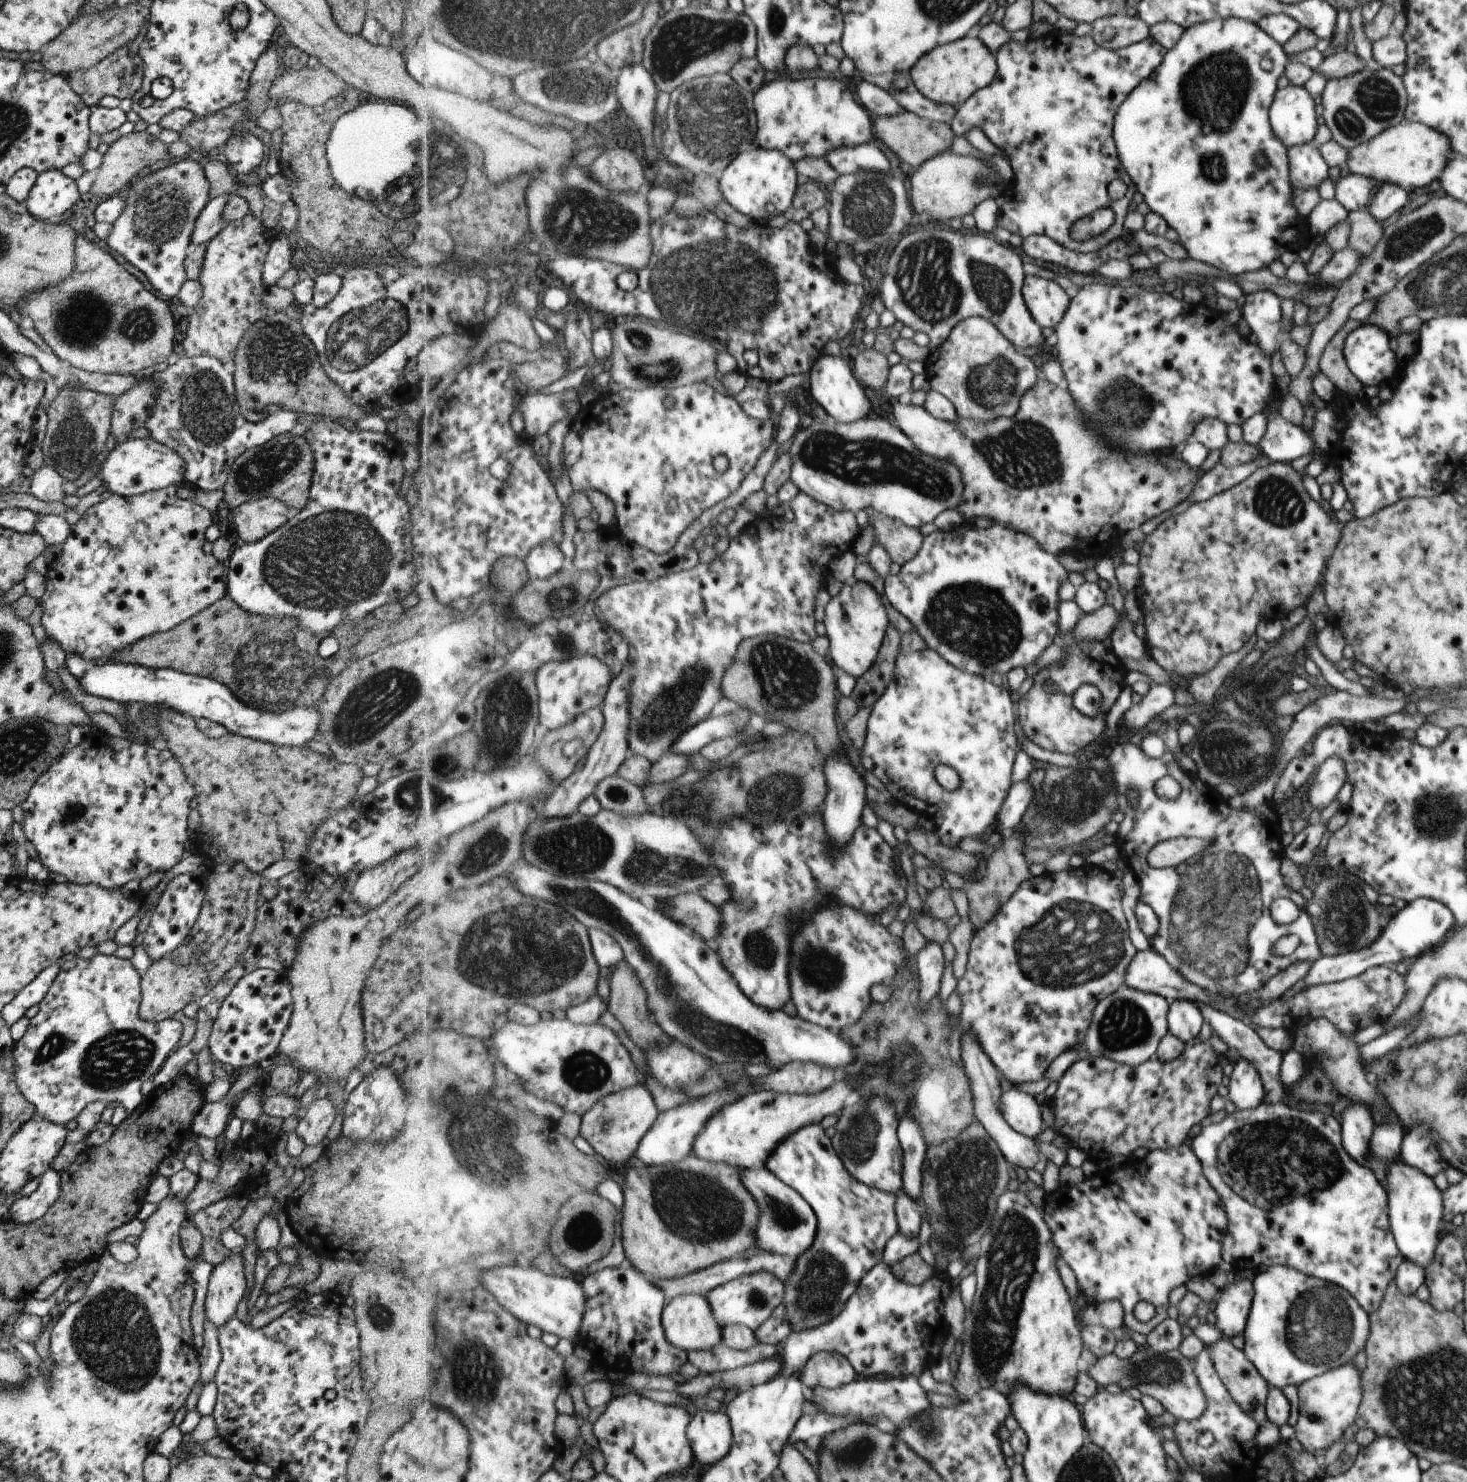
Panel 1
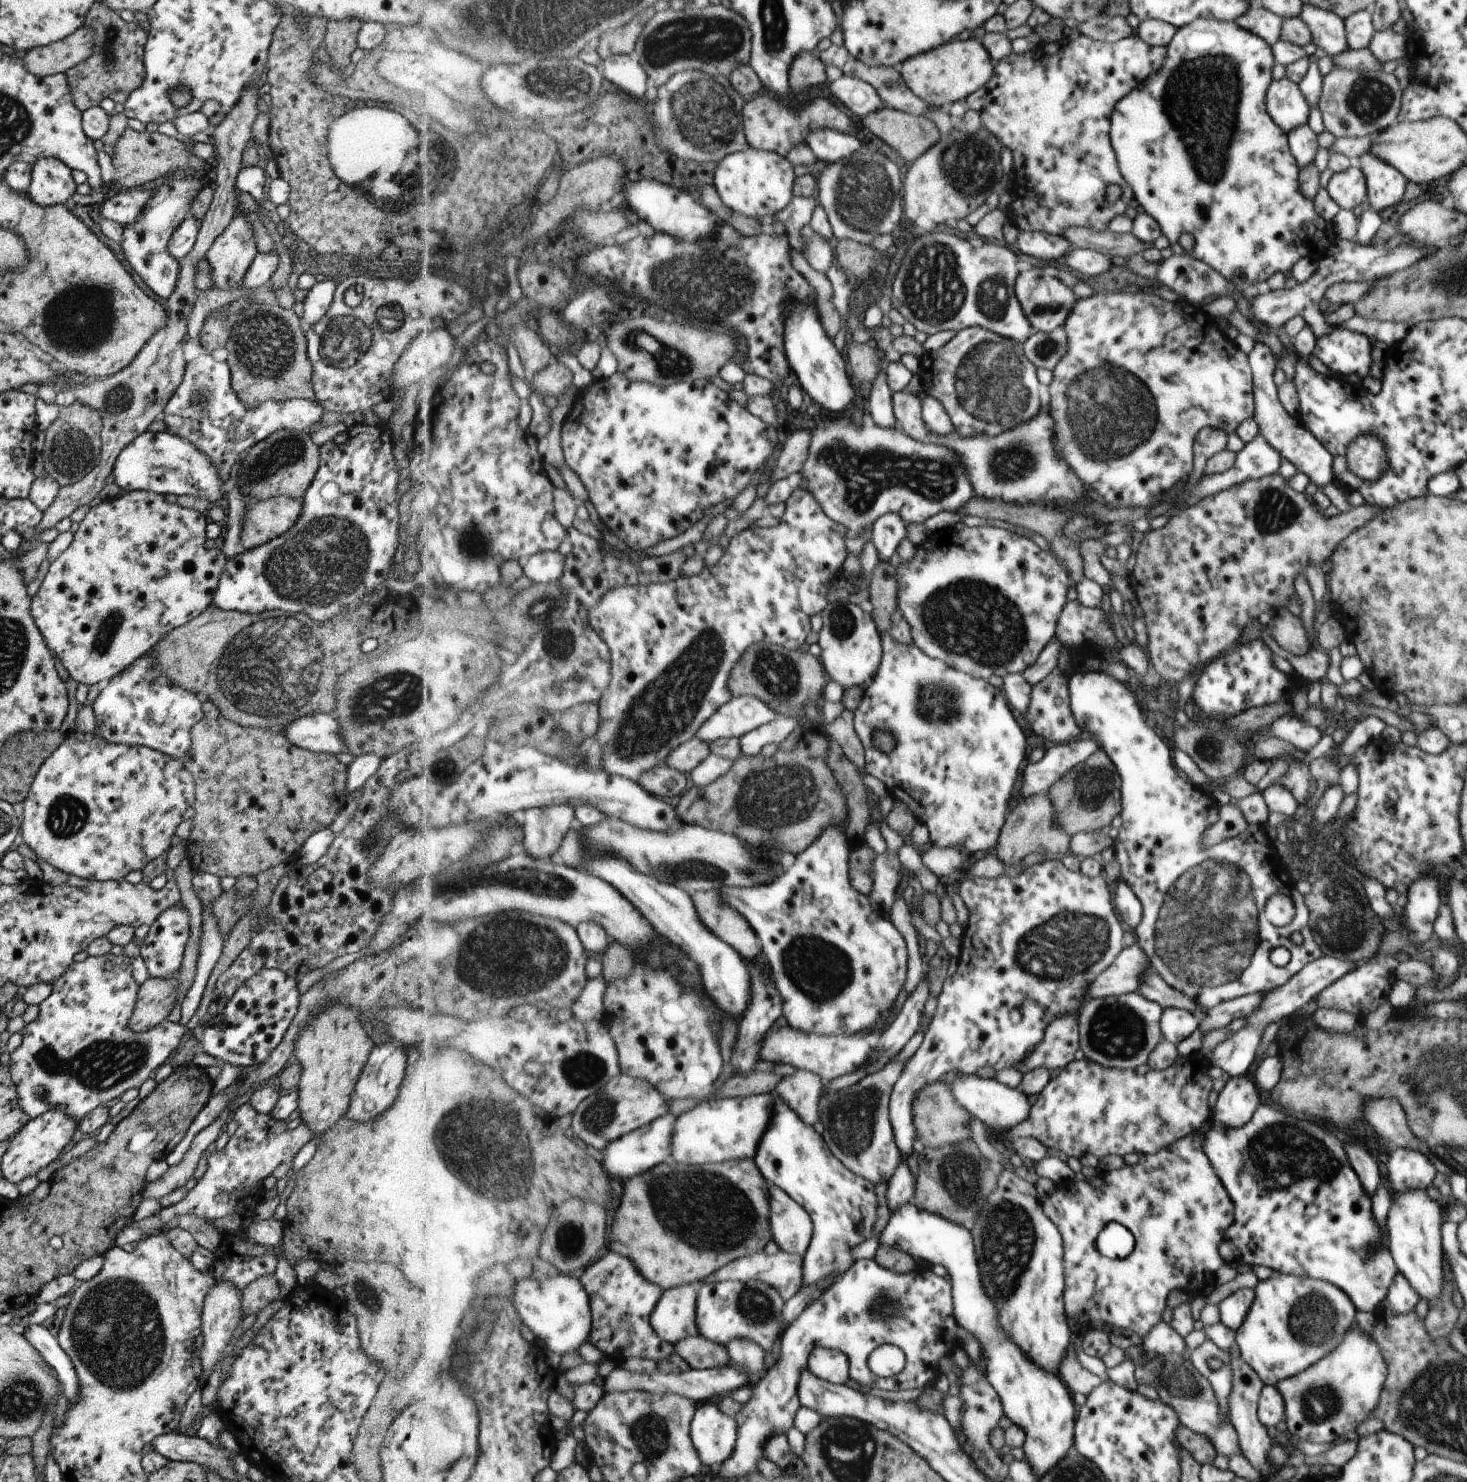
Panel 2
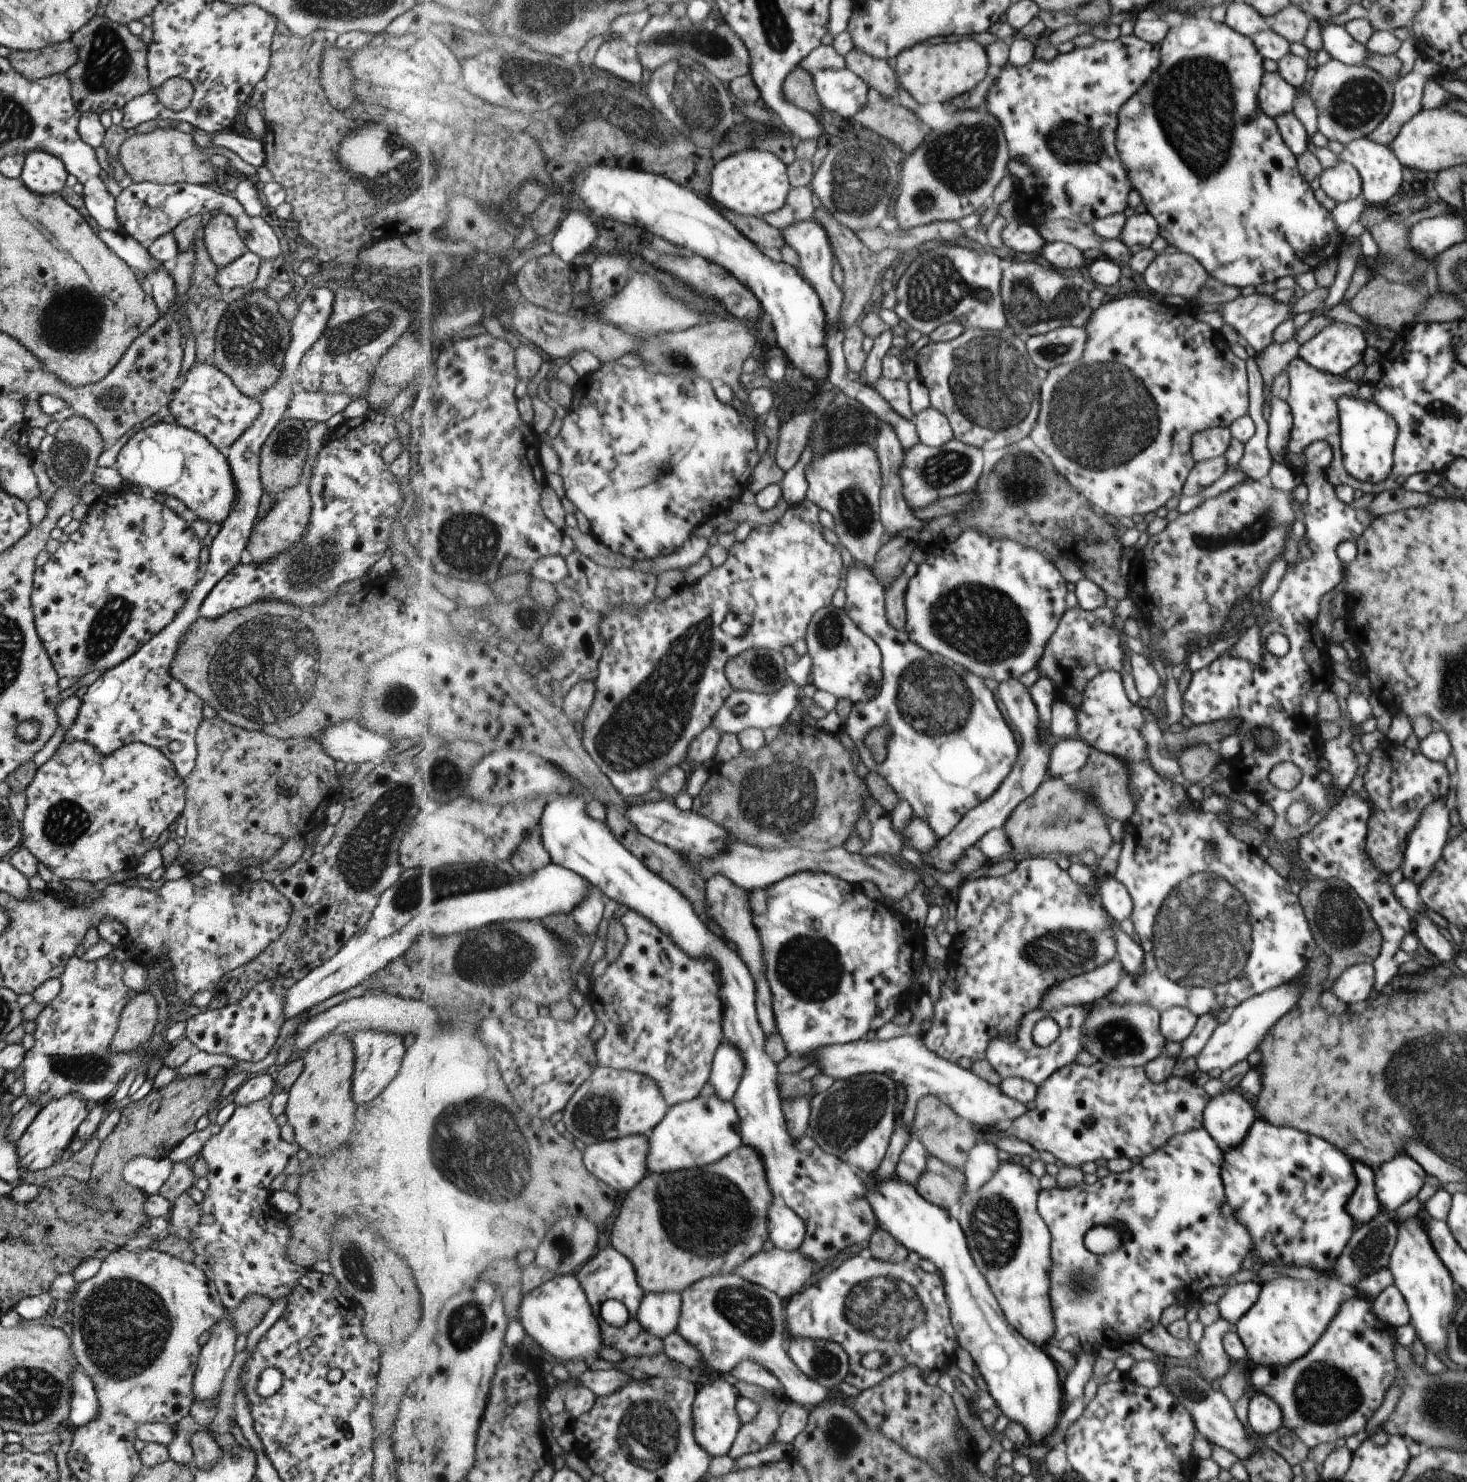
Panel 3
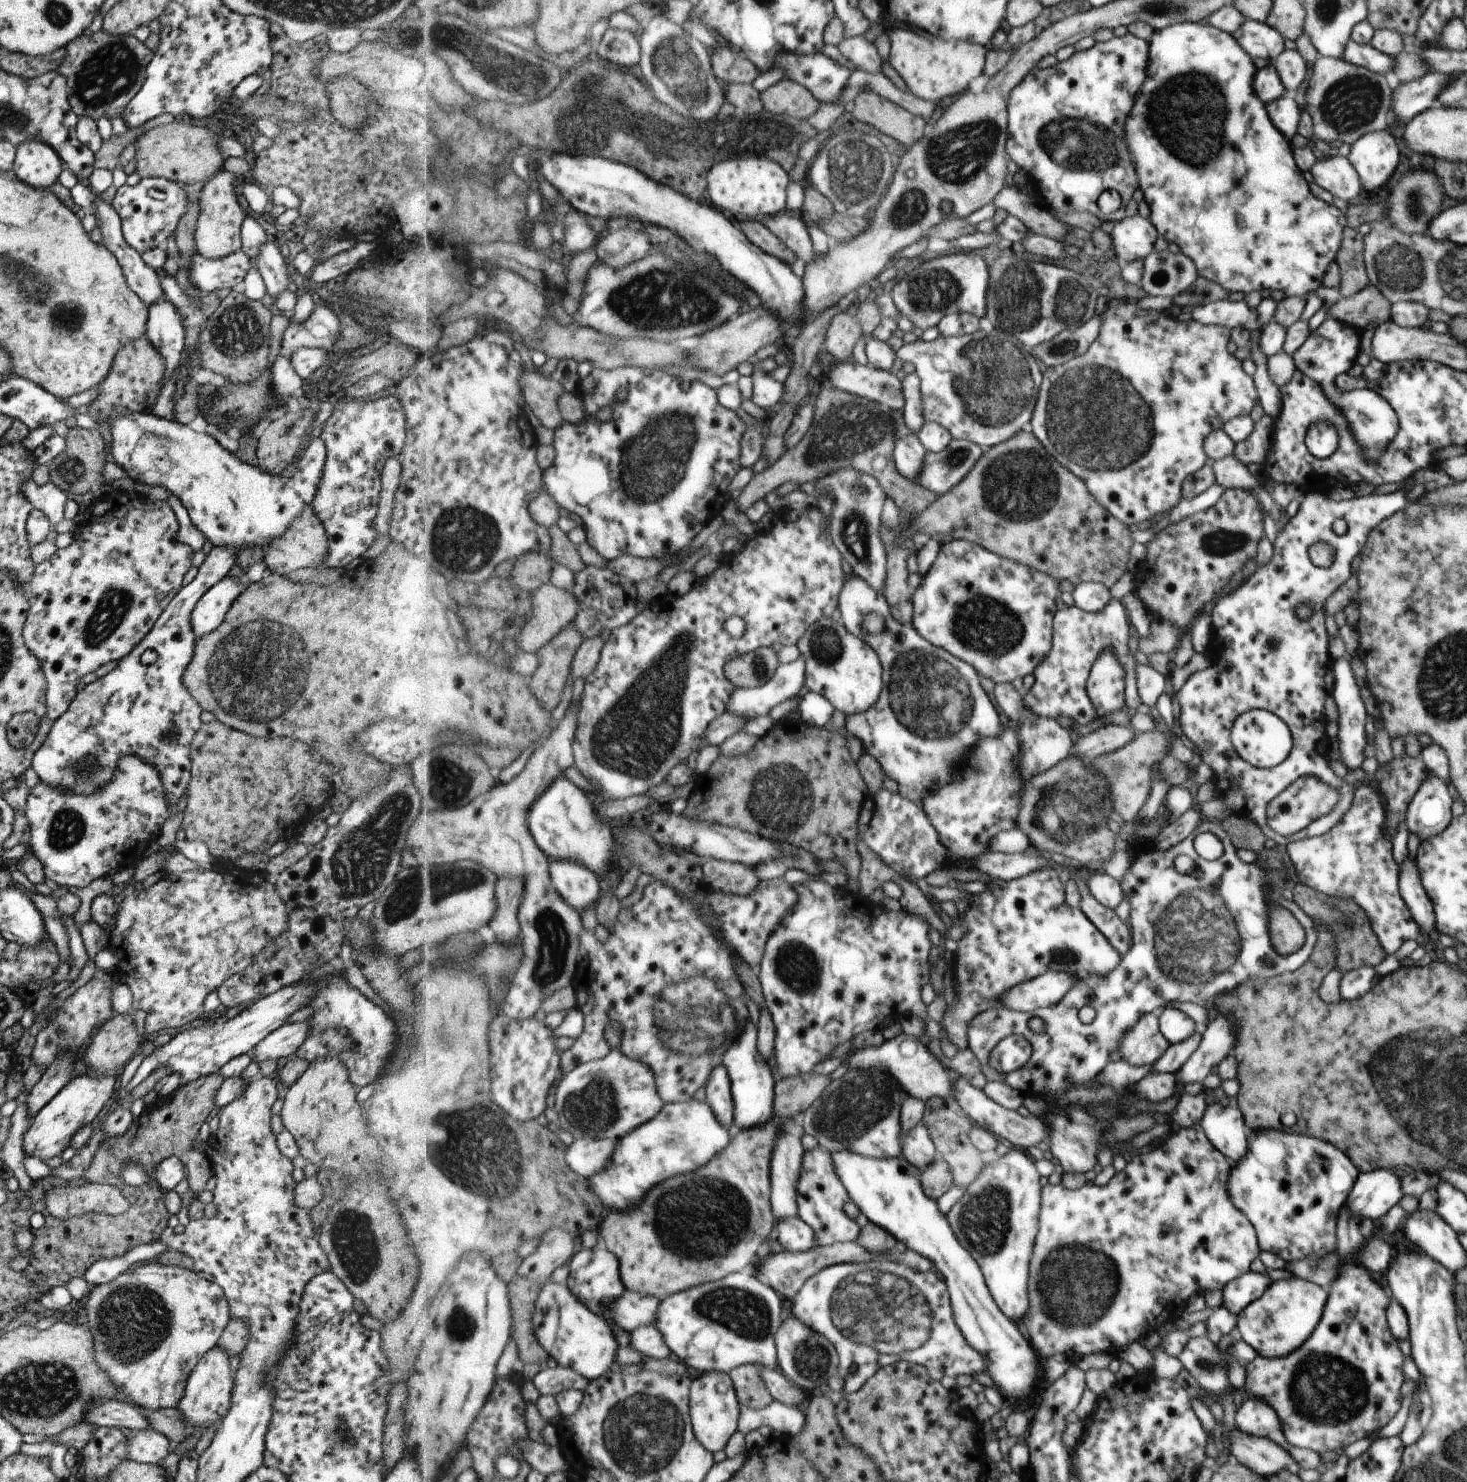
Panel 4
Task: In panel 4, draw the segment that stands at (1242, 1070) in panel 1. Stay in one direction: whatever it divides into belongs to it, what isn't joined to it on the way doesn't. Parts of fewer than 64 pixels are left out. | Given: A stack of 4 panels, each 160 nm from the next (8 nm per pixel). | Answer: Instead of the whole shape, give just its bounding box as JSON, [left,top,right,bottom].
[1199,1102,1249,1164]

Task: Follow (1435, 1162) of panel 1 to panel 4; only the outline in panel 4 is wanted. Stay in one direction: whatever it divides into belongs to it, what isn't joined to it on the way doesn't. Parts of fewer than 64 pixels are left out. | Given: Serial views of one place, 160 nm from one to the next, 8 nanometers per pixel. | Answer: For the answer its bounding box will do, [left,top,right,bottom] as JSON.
[1342,1168,1405,1220]

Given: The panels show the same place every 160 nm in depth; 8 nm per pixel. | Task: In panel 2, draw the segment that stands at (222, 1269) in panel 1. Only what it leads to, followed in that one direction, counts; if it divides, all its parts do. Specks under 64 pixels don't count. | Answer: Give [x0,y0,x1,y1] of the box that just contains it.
[200,1280,242,1379]

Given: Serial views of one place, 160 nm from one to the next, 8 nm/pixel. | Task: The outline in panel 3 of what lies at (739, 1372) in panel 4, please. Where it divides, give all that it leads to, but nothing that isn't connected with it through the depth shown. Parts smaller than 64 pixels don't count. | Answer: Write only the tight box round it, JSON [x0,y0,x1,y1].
[728,1380,785,1459]

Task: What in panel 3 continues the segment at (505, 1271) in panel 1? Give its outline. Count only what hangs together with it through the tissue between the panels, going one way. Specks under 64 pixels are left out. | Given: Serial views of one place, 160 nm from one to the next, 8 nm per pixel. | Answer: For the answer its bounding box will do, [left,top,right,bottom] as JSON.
[520,1274,606,1363]

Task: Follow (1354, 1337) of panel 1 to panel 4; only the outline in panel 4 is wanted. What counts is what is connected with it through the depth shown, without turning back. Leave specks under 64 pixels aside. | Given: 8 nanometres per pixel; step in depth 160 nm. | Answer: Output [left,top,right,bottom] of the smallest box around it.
[1236,1277,1329,1359]

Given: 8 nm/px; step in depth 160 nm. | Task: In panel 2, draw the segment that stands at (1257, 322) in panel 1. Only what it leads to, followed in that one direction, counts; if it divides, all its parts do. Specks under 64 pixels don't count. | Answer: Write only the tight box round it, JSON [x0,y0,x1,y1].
[1249,341,1335,489]

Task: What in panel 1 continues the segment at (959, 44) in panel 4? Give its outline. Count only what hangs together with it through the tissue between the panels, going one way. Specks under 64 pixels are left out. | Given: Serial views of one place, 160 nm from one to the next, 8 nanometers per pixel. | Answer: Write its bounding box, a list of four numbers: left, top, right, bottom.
[911,37,1000,105]

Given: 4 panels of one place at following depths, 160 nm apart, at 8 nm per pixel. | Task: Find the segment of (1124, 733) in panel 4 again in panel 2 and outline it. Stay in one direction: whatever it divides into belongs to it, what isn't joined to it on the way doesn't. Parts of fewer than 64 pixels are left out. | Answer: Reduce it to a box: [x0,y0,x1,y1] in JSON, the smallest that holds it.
[1018,737,1098,797]

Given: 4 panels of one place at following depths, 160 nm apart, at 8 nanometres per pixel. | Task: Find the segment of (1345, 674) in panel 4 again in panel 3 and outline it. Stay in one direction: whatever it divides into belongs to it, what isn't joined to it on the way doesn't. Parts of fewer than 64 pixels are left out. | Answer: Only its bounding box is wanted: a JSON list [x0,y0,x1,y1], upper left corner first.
[1323,714,1358,796]

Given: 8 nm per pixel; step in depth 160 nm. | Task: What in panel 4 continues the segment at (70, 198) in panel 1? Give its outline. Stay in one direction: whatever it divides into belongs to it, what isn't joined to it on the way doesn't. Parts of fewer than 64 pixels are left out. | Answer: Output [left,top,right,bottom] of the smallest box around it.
[13,140,64,189]

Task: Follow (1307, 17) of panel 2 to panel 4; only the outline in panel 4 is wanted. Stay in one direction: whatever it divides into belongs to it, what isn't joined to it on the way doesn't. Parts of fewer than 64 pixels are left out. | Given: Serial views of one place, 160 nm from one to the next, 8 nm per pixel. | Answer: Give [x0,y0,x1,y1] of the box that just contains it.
[1342,38,1395,74]

